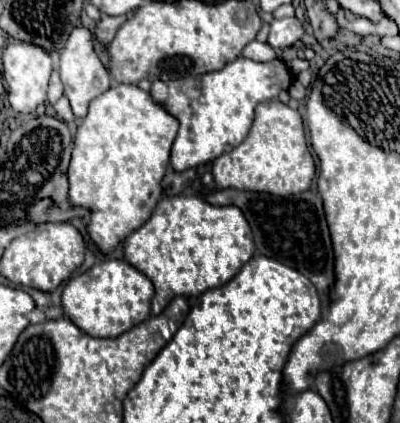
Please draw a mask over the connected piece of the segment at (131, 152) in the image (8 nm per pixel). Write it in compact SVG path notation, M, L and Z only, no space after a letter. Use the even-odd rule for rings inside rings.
M116 84L90 102L90 110L80 122L74 136L74 150L68 168L68 198L74 206L90 208L88 234L102 252L110 252L112 248L116 248L116 244L122 242L124 236L140 228L150 218L162 196L160 182L166 174L166 166L170 164L170 150L176 134L178 120L174 120L174 116L170 116L170 112L166 112L162 104L154 104L150 92L138 88L136 84Z

